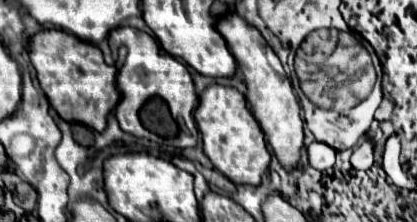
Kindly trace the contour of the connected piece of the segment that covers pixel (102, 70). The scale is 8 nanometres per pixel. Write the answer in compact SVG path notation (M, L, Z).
M42 30L32 38L30 60L36 68L44 94L62 120L84 124L96 132L106 130L108 114L116 108L120 92L116 90L116 68L104 62L98 46L64 30Z

